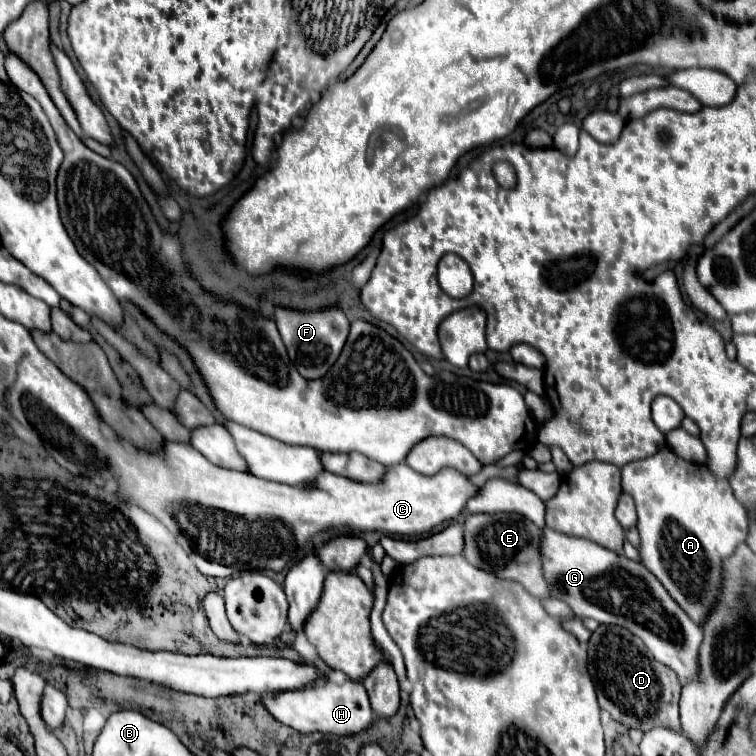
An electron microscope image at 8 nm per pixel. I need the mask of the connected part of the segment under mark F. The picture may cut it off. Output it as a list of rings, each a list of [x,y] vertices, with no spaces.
[[[277,308],[275,322],[291,362],[295,364],[297,372],[307,380],[323,378],[329,372],[329,368],[339,358],[349,334],[349,320],[339,308],[331,308],[327,312],[293,312],[285,308]]]

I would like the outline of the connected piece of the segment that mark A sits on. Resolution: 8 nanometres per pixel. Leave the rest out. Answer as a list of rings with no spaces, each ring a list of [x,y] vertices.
[[[669,444],[653,456],[633,460],[623,466],[623,492],[631,494],[637,504],[637,530],[641,536],[641,562],[653,570],[653,574],[663,582],[669,594],[679,602],[679,606],[701,624],[707,610],[715,604],[719,580],[721,580],[721,558],[727,558],[739,542],[745,542],[749,532],[749,520],[745,508],[735,500],[733,490],[725,478],[717,478],[707,466],[693,464],[677,456]]]

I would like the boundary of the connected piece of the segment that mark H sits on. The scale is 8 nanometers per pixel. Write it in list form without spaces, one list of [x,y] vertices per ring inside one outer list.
[[[347,680],[343,684],[325,682],[317,688],[281,692],[277,700],[263,700],[265,708],[285,726],[297,730],[299,734],[329,734],[329,736],[355,736],[369,730],[375,722],[375,714],[369,704],[367,690],[363,682]]]

